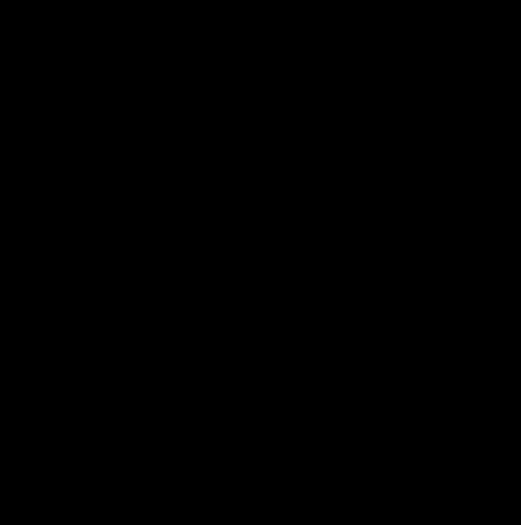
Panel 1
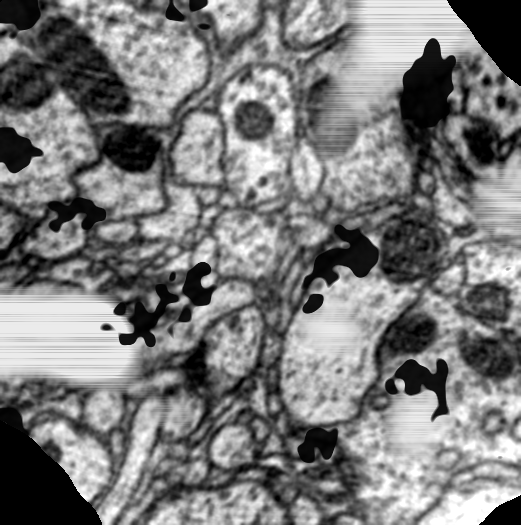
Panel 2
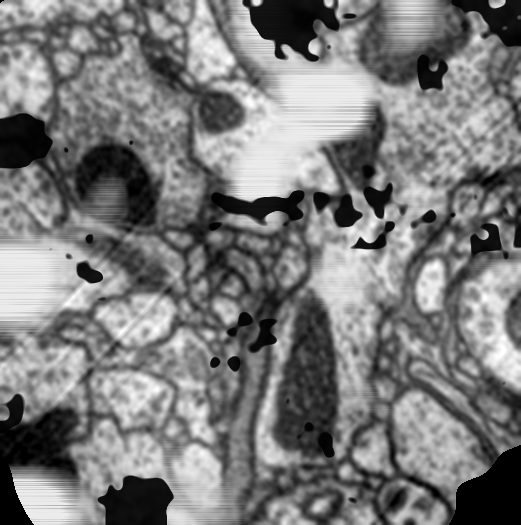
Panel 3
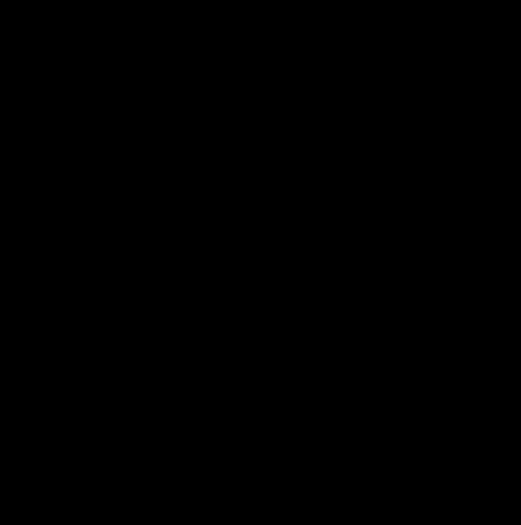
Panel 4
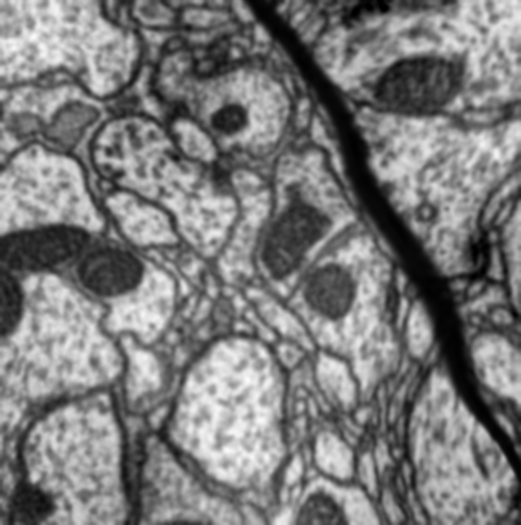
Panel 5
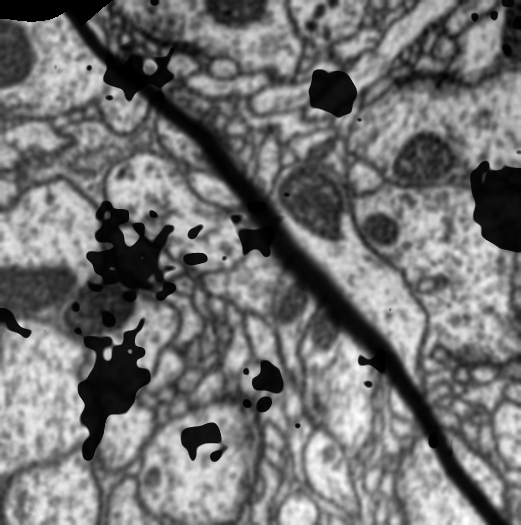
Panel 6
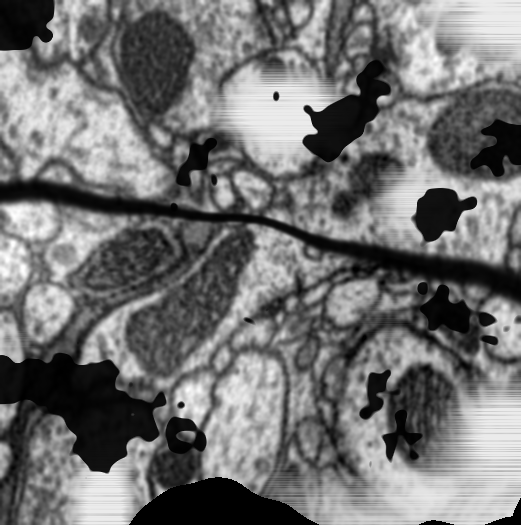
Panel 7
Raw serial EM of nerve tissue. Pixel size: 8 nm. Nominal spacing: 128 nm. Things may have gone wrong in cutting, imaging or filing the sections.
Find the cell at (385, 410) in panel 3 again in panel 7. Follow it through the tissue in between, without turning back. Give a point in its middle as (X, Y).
(223, 358)

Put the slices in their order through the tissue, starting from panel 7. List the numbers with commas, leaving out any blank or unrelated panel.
7, 3, 2, 6, 5

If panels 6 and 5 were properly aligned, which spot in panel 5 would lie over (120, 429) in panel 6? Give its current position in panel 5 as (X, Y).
(136, 373)

